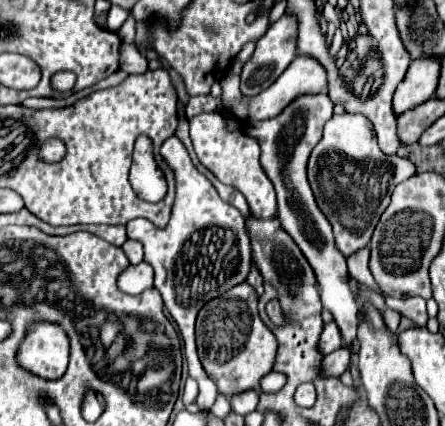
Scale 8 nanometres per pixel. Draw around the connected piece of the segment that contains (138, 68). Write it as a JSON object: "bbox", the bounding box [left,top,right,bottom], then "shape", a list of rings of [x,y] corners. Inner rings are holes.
{"bbox":[119,44,147,74],"shape":[[[123,44],[119,54],[121,54],[119,64],[121,64],[123,72],[127,72],[127,74],[143,74],[143,72],[147,72],[147,58],[135,46]]]}

